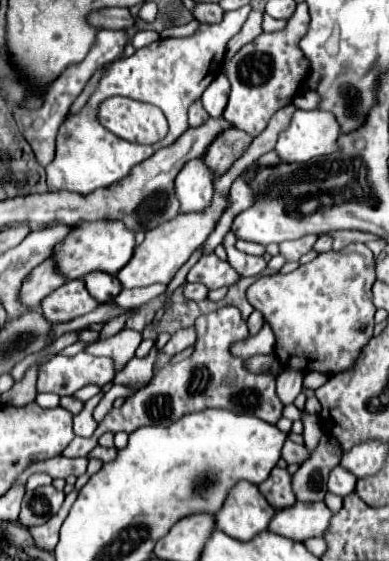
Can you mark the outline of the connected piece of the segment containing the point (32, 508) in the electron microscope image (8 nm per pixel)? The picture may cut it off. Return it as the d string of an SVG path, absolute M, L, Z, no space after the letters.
M52 485L28 491L22 499L22 511L18 521L22 521L26 527L44 525L52 515L58 513L62 501L64 501L64 491L58 491Z

